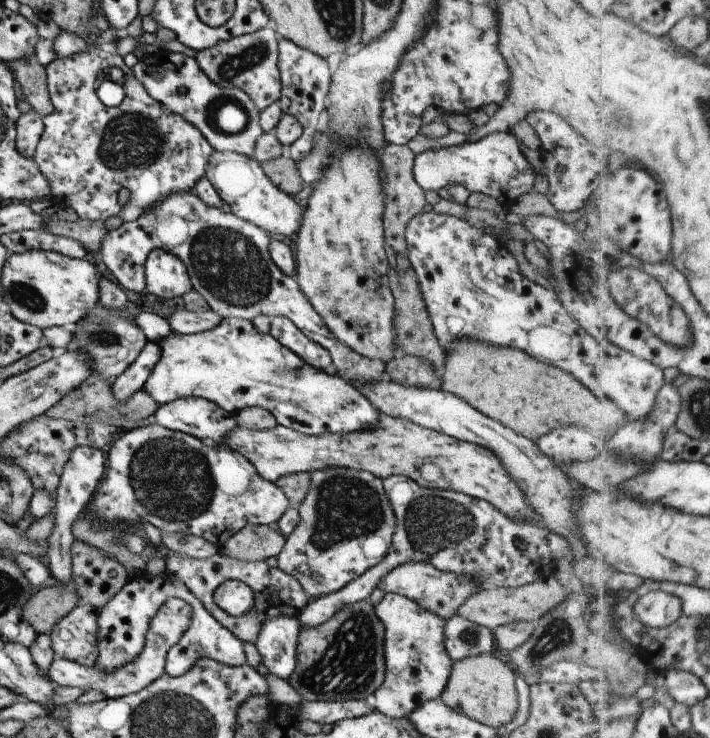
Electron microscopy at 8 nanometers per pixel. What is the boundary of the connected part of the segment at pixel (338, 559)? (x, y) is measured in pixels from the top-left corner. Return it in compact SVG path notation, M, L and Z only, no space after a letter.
M330 467L310 474L311 489L298 507L299 523L292 534L286 537L284 548L277 554L277 567L293 576L308 597L318 599L338 592L386 556L395 531L395 514L383 487L383 480L371 472Z

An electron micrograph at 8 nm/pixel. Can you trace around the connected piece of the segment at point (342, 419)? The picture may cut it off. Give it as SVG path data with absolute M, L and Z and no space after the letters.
M223 318L213 329L191 335L171 331L168 336L154 342L159 344L161 353L143 389L158 405L194 397L209 400L233 415L246 407L260 407L270 412L278 425L305 435L345 435L377 425L379 412L354 385L334 373L310 366L301 356L280 344L269 332L257 331L251 320Z

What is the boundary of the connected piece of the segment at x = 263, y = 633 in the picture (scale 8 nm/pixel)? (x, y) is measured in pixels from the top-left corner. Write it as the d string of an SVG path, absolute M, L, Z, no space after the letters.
M282 615L262 623L254 646L270 673L286 680L293 674L300 629L297 616Z

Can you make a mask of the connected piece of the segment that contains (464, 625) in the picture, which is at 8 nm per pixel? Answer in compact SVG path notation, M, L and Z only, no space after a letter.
M456 614L445 622L444 644L453 661L490 653L494 638L489 628Z

